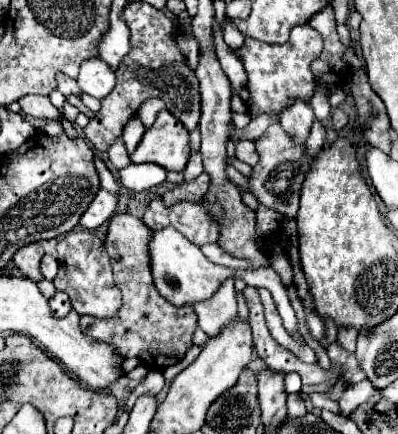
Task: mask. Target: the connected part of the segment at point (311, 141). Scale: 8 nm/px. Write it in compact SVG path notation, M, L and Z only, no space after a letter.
M316 120L316 124L312 126L312 132L310 132L308 140L306 140L306 156L308 156L308 158L314 156L314 154L322 148L324 142L326 142L326 132L324 132L322 124Z

